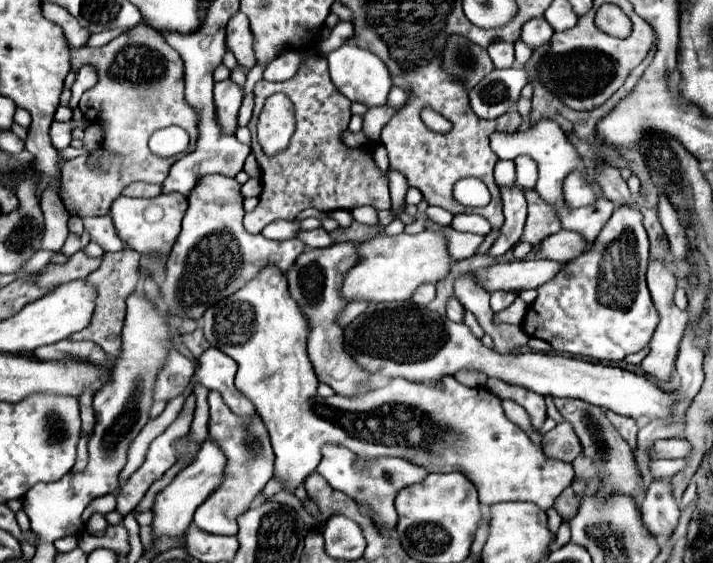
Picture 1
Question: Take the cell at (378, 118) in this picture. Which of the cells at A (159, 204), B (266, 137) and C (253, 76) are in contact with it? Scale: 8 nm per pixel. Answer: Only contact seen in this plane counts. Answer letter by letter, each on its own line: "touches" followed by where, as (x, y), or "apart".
A: apart
B: apart
C: apart

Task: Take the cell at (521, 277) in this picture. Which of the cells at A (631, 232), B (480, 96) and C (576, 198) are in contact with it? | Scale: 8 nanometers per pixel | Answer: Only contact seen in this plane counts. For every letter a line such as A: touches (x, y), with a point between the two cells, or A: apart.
A: touches (552, 278)
B: apart
C: apart

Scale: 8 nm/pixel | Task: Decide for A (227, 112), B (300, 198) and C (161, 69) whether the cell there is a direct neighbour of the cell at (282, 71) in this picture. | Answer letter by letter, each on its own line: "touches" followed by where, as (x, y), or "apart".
A: apart
B: touches (287, 78)
C: apart

